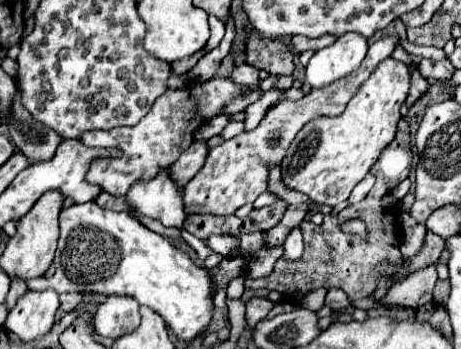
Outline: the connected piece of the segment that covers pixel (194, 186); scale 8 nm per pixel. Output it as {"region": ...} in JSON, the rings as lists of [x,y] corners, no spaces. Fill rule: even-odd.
{"region":[[[386,35],[380,41],[372,43],[368,47],[368,53],[362,61],[362,65],[346,75],[340,81],[334,81],[332,85],[312,89],[308,95],[304,95],[298,101],[282,101],[276,107],[272,107],[264,121],[250,133],[240,133],[238,137],[224,141],[222,145],[208,151],[204,167],[198,171],[198,175],[192,177],[192,181],[184,187],[184,211],[186,213],[210,213],[210,215],[234,215],[236,209],[240,209],[246,203],[254,203],[254,199],[266,191],[268,185],[268,163],[280,165],[282,157],[286,155],[286,149],[290,147],[296,133],[312,119],[316,117],[336,117],[342,113],[348,105],[348,101],[354,97],[358,87],[370,77],[370,73],[378,67],[380,61],[388,59],[396,45],[400,43],[398,35]]]}

